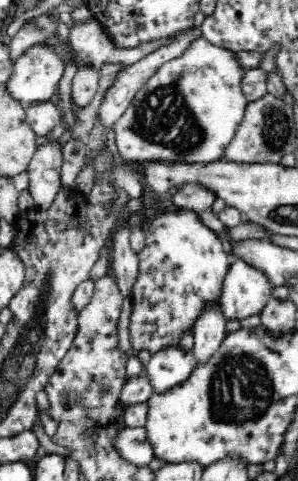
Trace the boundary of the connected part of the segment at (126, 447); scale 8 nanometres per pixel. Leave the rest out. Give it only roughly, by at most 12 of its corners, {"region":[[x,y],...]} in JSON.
{"region":[[125,427],[117,435],[117,450],[135,464],[155,456],[147,428]]}

